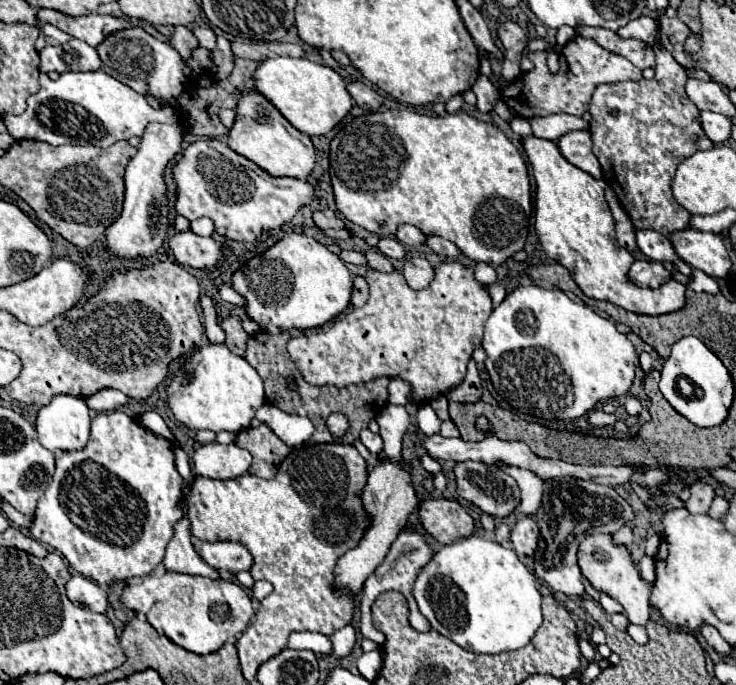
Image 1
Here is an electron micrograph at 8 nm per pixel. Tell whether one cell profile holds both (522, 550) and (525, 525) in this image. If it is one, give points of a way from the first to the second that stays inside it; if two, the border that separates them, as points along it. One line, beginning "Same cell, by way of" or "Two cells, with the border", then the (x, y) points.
Same cell, by way of (520, 548)

